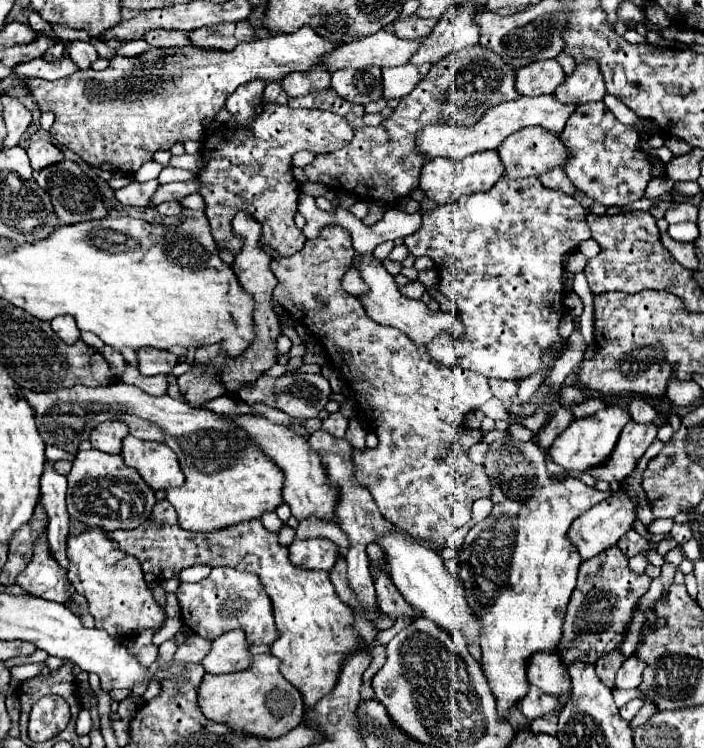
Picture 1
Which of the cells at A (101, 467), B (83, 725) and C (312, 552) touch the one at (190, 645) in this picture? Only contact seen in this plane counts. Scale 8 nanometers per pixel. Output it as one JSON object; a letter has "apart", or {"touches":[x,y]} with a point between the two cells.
{"A":"apart","B":"apart","C":"apart"}

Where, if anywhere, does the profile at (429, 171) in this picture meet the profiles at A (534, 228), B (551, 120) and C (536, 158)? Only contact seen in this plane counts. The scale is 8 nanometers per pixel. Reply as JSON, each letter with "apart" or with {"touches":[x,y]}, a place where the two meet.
{"A":{"touches":[472,193]},"B":{"touches":[464,157]},"C":{"touches":[502,160]}}

